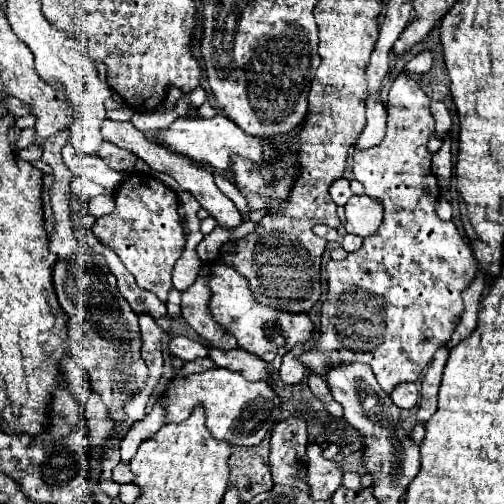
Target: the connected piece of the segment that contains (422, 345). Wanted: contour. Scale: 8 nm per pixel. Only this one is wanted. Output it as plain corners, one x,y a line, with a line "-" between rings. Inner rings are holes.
399,74
399,76
395,78
395,82
393,82
393,86
391,86
387,98
389,98
389,100
387,100
387,132
385,132
385,138
381,140
381,144
379,144
377,148
355,150
355,154
353,154
353,174
355,174
355,180
359,180
359,182
363,184
367,196
371,196
371,198
375,198
375,200
379,200
379,202
383,204
383,208
385,208
383,224
379,226
379,230
377,230
375,234
363,238
363,246
361,246
357,252
347,254
345,260
329,260
329,264
327,264
327,300
323,302
323,308
321,308
321,336
319,336
319,342
315,344
315,350
313,350
313,352
307,352
307,354
303,352
303,354
299,356
299,360
301,360
311,372
315,372
315,374
319,374
319,376
325,376
325,370
327,370
327,366
331,366
331,364
367,362
367,364
373,368
375,378
379,380
381,388
385,388
385,392
389,394
399,382
413,382
413,380
417,380
419,374
431,364
435,350
437,350
441,344
449,342
451,332
453,332
453,328
457,326
459,314
463,312
461,292
463,292
463,290
471,284
471,280
475,278
475,272
477,272
477,266
479,266
479,264
477,264
477,260
475,260
475,256
473,256
471,246
465,242
465,238
461,236
461,232
457,230
457,226
455,226
453,222
443,222
443,220
437,216
437,212
435,212
435,204
437,204
437,200
439,200
439,182
437,182
437,176
433,176
433,172
431,172
431,152
427,150
427,140
429,140
429,136
433,134
433,130
435,130
435,120
433,120
433,116
431,116
431,112
429,112
429,102
431,102
431,98
421,90
421,86
419,86
413,78
409,78
409,76
405,76
405,74
-
361,290
371,290
371,294
365,296
365,294
361,294
-
371,296
375,296
375,300
373,300
373,302
375,302
375,310
373,310
373,312
365,308
365,304
373,304
373,302
367,302
-
373,316
379,318
379,320
377,320
379,324
375,324
375,322
371,320

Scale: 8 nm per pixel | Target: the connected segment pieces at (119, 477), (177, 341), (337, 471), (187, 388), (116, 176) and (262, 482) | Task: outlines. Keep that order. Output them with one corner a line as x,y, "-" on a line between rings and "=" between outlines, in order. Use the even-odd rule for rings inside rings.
120,463
119,466
113,468
112,479
118,484
127,484
134,480
134,474
131,472
130,468
=
177,334
177,336
173,336
173,340
169,342
169,352
175,354
175,356
179,356
179,358
185,360
185,362
207,356
205,346
201,346
199,342
195,342
193,338
189,338
187,334
=
317,442
307,444
307,456
309,456
307,484
311,488
311,496
315,500
331,498
331,494
341,486
343,480
341,464
335,460
327,460
323,456
323,448
=
211,368
209,372
177,376
165,390
165,422
181,422
189,416
193,406
203,404
207,416
207,428
219,440
227,440
233,446
255,446
273,428
279,412
281,398
265,382
251,382
241,376
241,372
231,372
227,368
=
65,144
61,154
63,154
63,162
75,176
88,176
105,189
115,189
124,181
123,174
111,170
99,156
77,152
77,148
73,148
73,144
=
233,448
229,470
229,482
239,488
239,496
243,502
249,502
255,494
271,490
273,486
269,468
255,448

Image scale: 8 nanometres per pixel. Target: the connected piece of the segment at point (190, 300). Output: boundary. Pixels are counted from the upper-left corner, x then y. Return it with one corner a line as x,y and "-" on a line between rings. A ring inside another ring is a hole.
203,266
199,278
183,292
181,314
197,334
209,340
211,346
231,350
237,346
233,342
233,336
227,334
221,326
217,326
209,314
209,294
211,292
207,286
207,280
209,280
209,266

